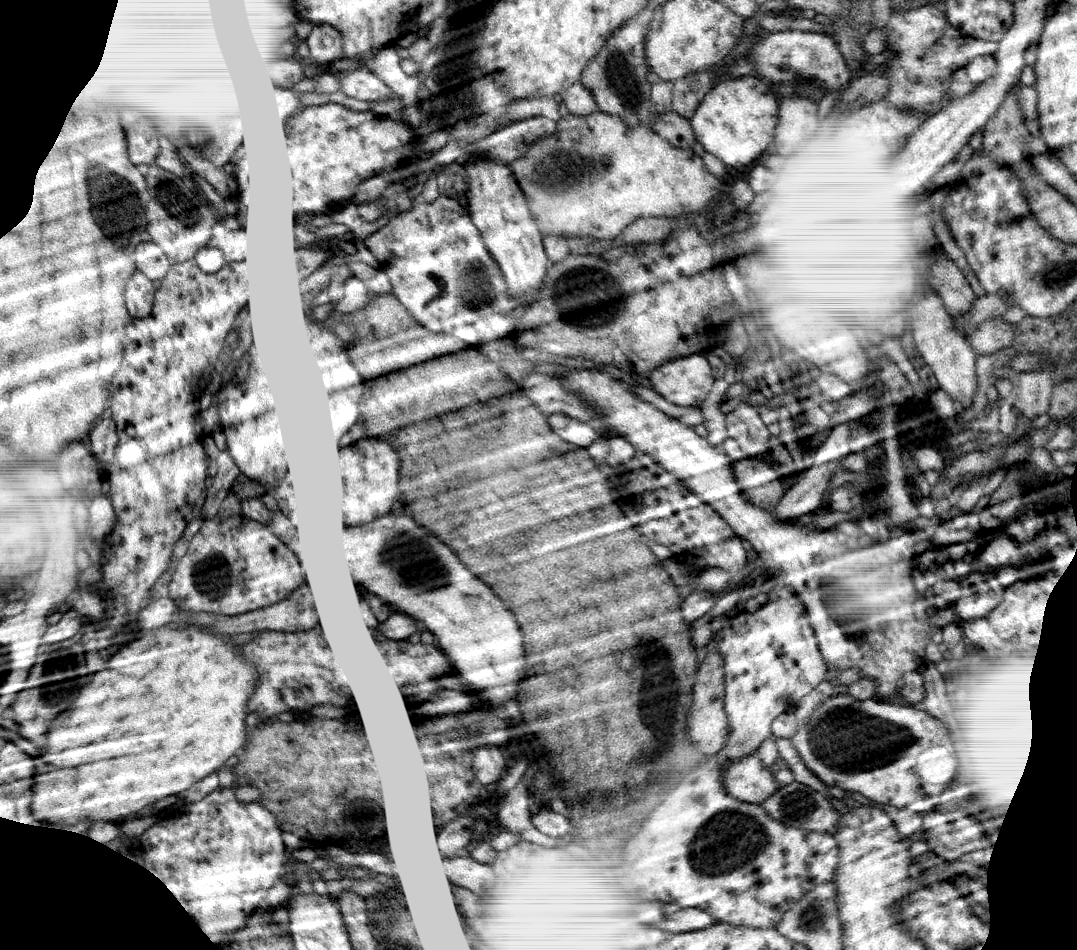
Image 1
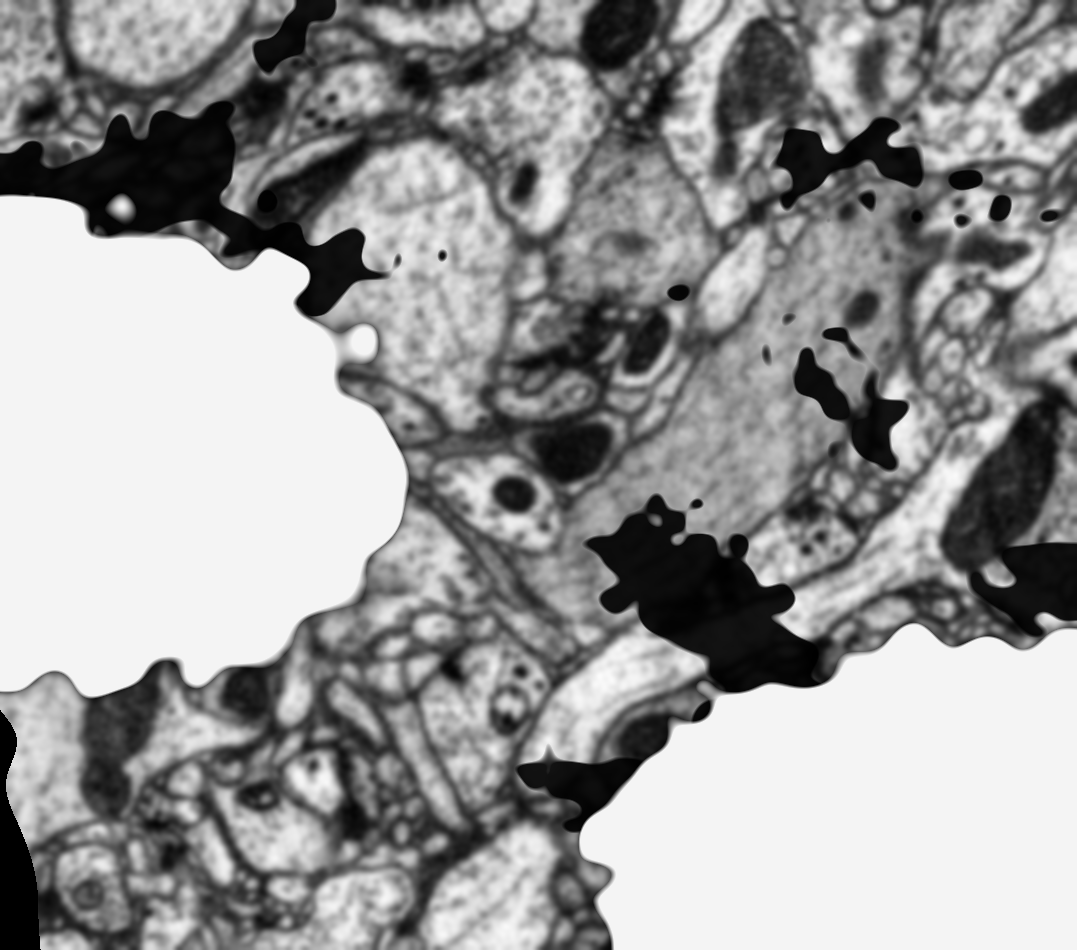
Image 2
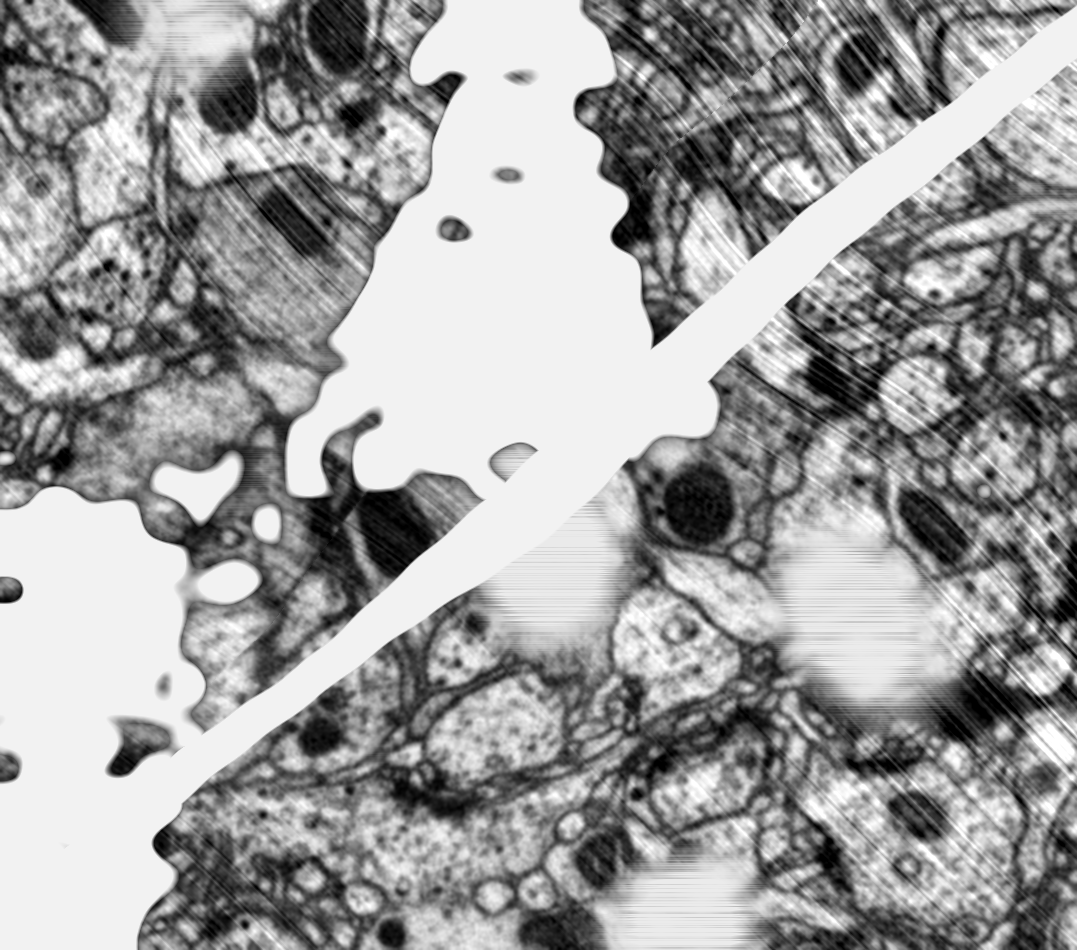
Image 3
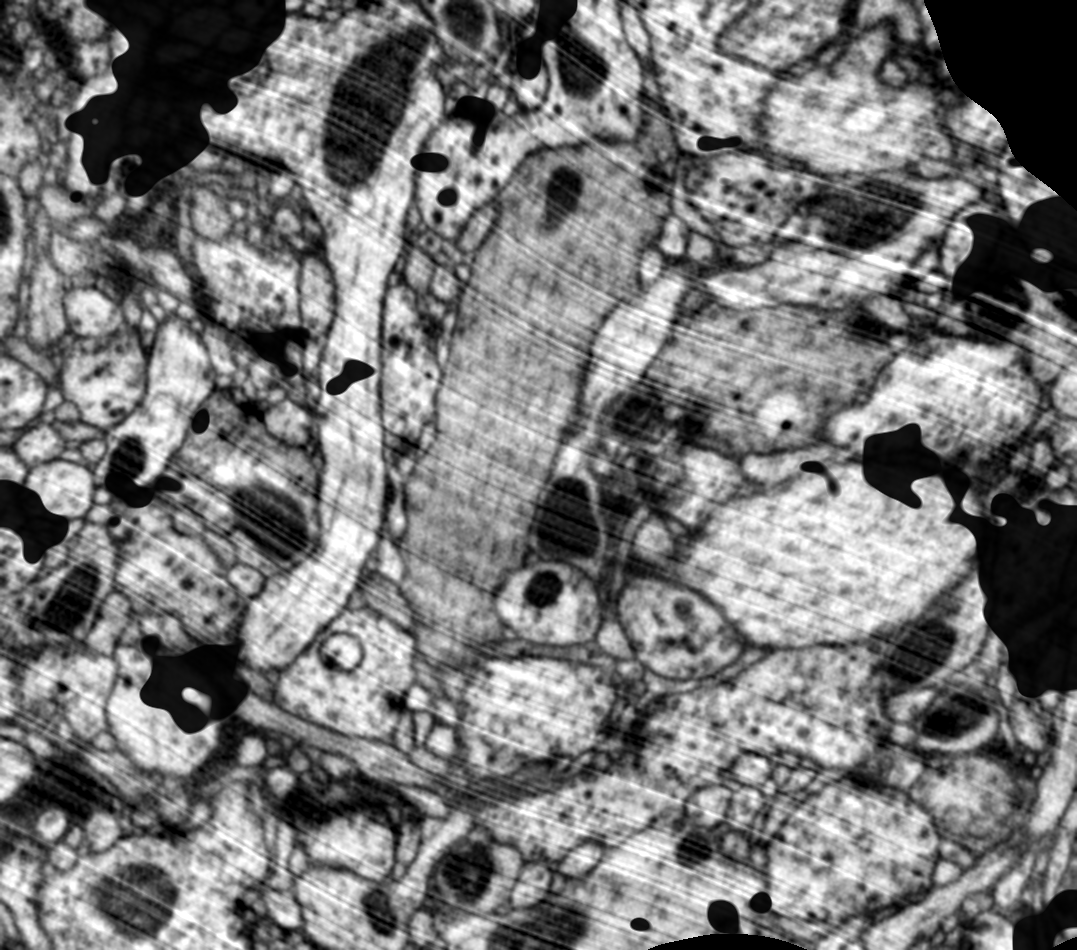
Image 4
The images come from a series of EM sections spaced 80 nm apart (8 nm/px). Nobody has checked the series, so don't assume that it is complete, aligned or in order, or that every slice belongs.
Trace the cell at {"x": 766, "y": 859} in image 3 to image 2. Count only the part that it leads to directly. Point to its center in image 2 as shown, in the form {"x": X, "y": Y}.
{"x": 291, "y": 887}

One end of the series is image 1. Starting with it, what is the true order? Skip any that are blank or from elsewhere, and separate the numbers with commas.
1, 3, 4, 2

